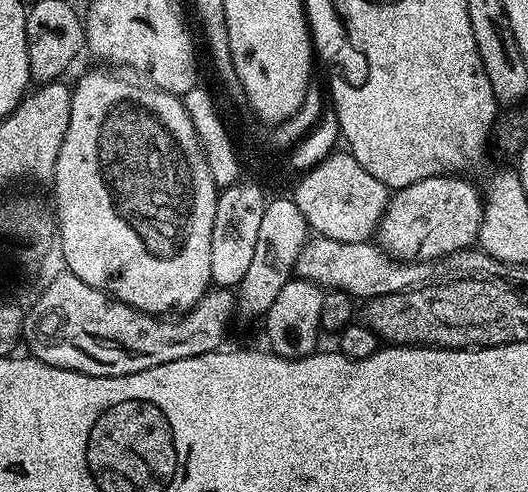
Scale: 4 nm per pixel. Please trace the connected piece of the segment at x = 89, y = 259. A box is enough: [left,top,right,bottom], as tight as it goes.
[52,71,220,316]

